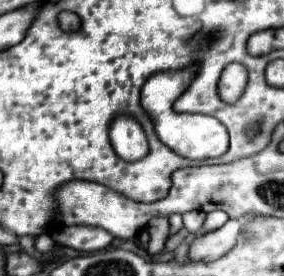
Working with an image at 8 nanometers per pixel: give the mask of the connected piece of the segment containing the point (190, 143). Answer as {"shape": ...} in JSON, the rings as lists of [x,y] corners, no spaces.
{"shape":[[[177,70],[177,72],[159,72],[153,74],[145,86],[141,88],[141,106],[147,112],[147,116],[151,118],[157,138],[169,146],[173,152],[191,158],[191,160],[205,160],[205,158],[213,158],[213,156],[221,156],[229,144],[227,144],[227,130],[223,124],[219,124],[219,120],[211,118],[211,116],[199,116],[199,114],[177,114],[173,110],[173,102],[177,96],[181,96],[187,86],[191,84],[195,72],[187,70]]]}

